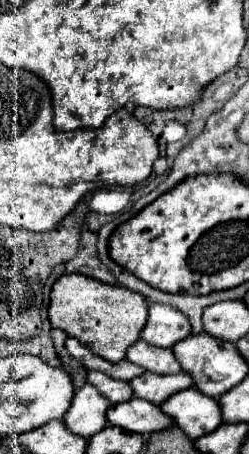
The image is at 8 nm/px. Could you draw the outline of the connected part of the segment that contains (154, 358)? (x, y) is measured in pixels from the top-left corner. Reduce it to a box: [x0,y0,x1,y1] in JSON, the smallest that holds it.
[125,341,181,375]

